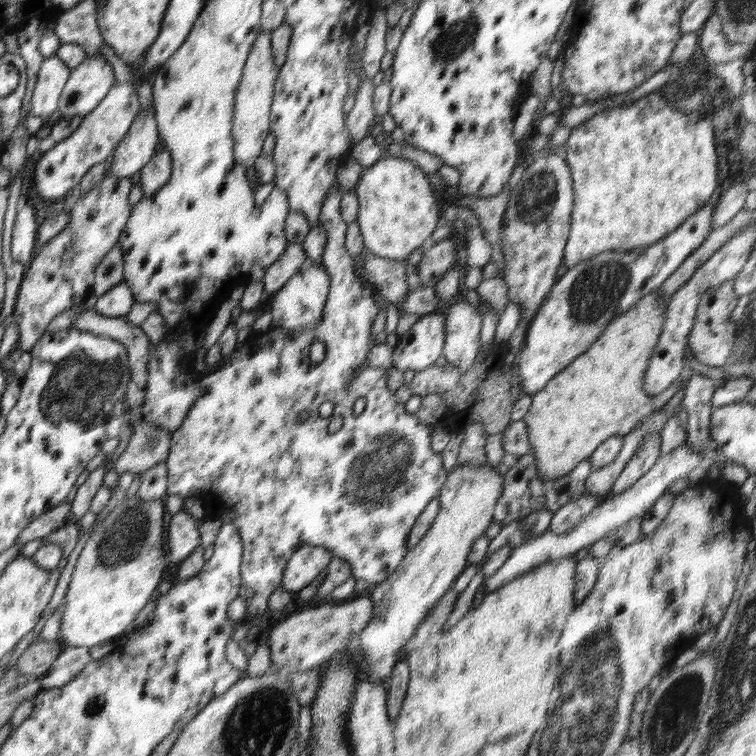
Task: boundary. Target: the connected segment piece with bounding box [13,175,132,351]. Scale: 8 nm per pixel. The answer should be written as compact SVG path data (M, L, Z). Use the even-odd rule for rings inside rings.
M104 176L98 186L73 204L67 212L67 225L41 248L26 274L23 274L13 308L22 350L32 349L51 320L65 310L82 304L92 294L96 267L117 246L118 237L123 234L129 219L132 210L129 204L130 188L130 177Z

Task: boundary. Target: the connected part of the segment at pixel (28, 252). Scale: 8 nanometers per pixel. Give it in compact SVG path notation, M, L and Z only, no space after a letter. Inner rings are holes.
M28 202L17 209L15 225L12 231L11 249L14 261L26 266L35 251L36 214Z

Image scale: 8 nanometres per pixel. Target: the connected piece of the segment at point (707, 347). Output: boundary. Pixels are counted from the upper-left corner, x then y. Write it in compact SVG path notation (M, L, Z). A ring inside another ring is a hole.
M733 279L723 282L714 290L708 289L699 298L699 306L695 312L695 323L687 338L687 343L696 360L708 367L728 364L732 355L738 328L737 322L729 320L729 314L734 310L738 298L734 292Z

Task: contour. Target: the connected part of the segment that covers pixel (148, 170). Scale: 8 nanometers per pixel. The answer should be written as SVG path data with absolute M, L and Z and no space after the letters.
M162 150L152 155L152 158L139 170L144 198L154 196L168 182L171 168L171 154L168 151Z

